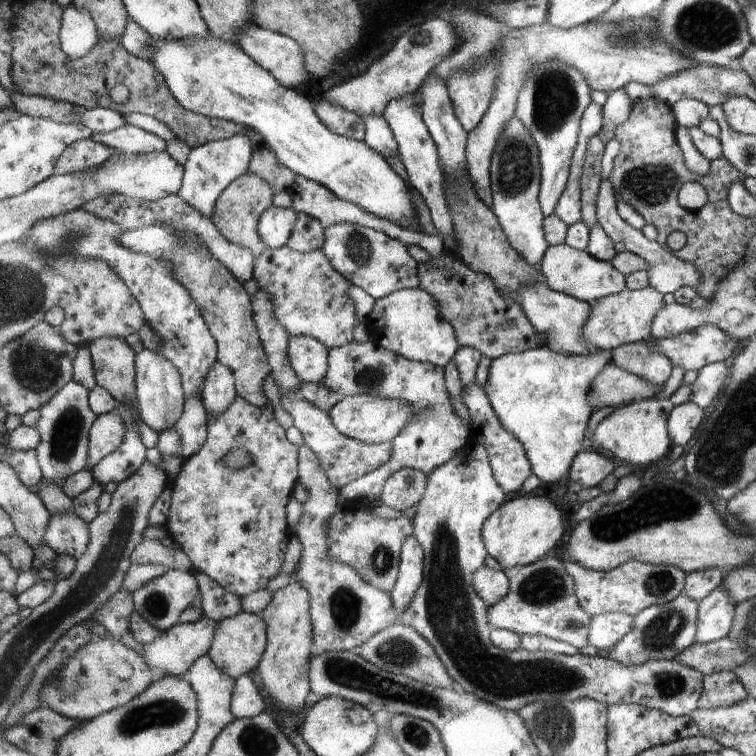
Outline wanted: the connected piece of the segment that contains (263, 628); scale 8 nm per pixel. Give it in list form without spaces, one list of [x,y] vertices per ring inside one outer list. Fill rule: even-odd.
[[[242,610],[240,614],[220,622],[209,657],[220,670],[229,674],[233,679],[237,679],[259,668],[267,644],[268,627],[265,620],[260,615]]]

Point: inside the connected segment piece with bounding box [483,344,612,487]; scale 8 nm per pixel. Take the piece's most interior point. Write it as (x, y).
(542, 397)

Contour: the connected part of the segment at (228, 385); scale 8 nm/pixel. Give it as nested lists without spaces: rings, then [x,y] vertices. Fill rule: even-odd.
[[[216,362],[208,374],[203,392],[203,404],[208,416],[227,412],[239,398],[235,376],[229,366]]]

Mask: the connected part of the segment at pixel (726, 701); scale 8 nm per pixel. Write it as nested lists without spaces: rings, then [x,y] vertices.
[[[715,672],[713,676],[702,677],[701,696],[697,708],[729,706],[745,700],[748,694],[732,672]]]

